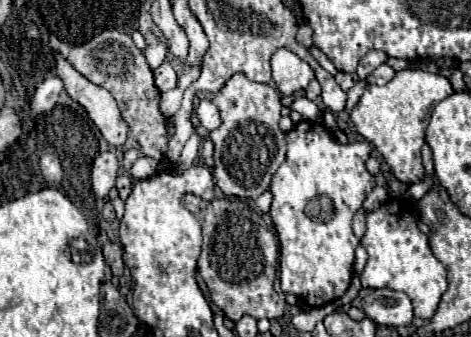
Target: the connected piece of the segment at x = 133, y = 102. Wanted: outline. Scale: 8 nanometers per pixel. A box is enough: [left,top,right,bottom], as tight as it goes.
[68,32,168,160]

